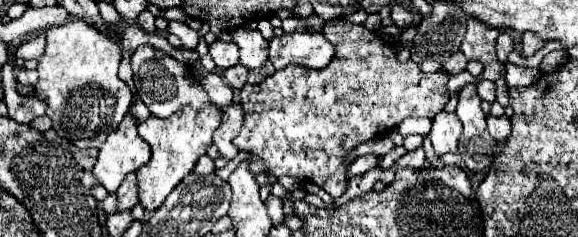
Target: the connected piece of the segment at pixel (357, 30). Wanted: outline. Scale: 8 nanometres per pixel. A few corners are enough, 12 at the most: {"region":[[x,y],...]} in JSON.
{"region":[[329,22],[337,58],[245,84],[235,146],[339,198],[341,158],[449,76],[399,62],[363,24]]}

